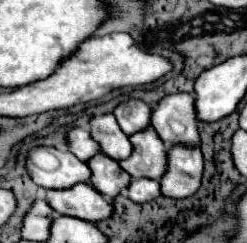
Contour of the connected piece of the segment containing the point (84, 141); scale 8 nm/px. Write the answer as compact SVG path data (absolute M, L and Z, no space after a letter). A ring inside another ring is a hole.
M74 127L66 133L66 141L68 141L68 149L70 153L82 153L82 155L76 155L80 161L88 161L90 157L94 157L100 149L98 149L98 143L92 141L90 137L90 131L82 129L82 127Z

